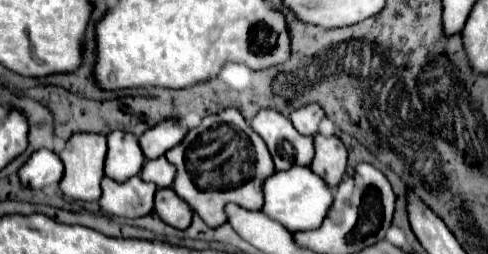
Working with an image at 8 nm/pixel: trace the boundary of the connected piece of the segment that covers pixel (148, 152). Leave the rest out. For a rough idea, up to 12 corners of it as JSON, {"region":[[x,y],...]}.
{"region":[[166,120],[146,130],[138,142],[146,158],[160,158],[184,132]]}

